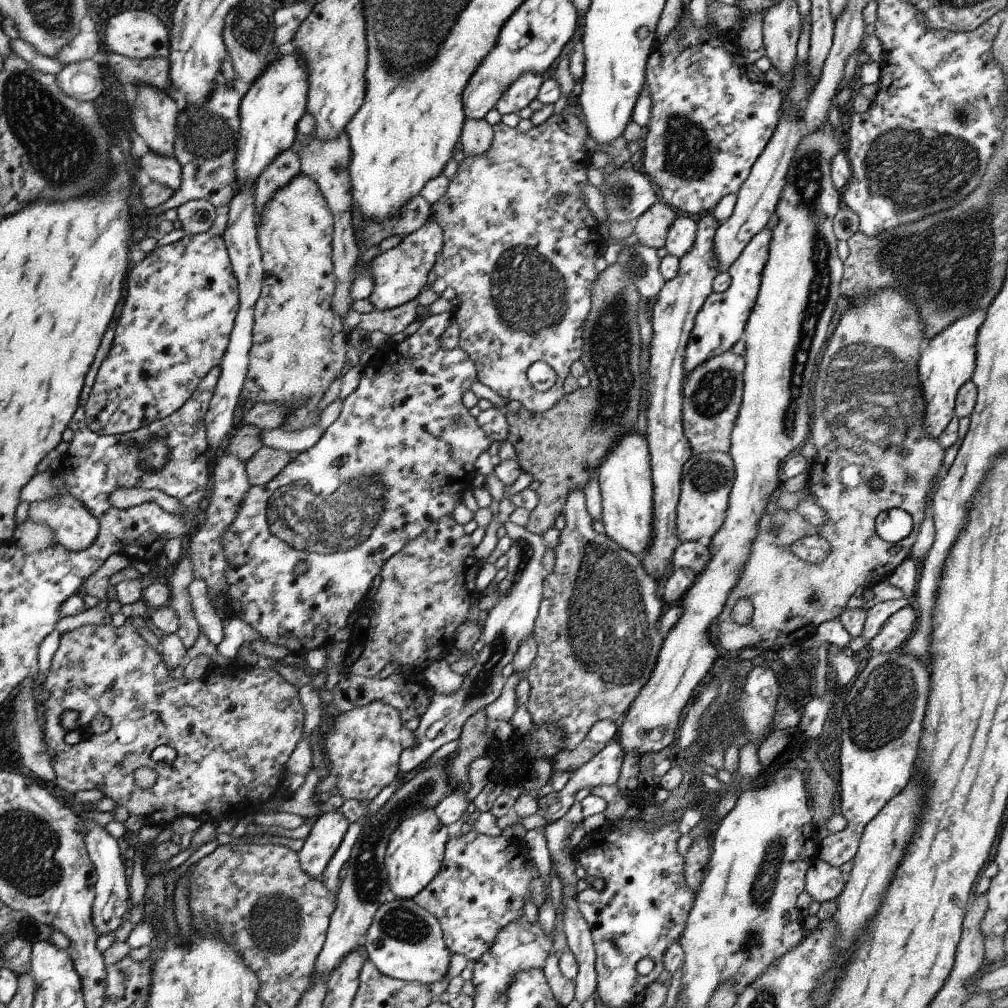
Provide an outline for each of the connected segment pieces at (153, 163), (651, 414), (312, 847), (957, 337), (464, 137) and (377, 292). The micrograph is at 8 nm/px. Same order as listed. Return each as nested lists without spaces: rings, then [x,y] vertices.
[[[149,150],[139,164],[152,181],[168,186],[173,192],[181,186],[181,167],[175,157],[162,157]]]
[[[702,218],[698,222],[698,231],[696,241],[692,249],[679,260],[678,275],[670,281],[665,282],[664,288],[658,294],[658,297],[650,305],[650,318],[654,335],[650,344],[650,379],[648,383],[648,434],[647,444],[651,459],[651,474],[653,479],[653,542],[650,549],[640,557],[641,564],[645,570],[657,581],[671,572],[671,559],[675,549],[680,544],[676,533],[677,505],[681,492],[682,468],[686,462],[693,456],[690,444],[683,434],[682,408],[683,408],[683,385],[687,374],[684,369],[685,349],[687,348],[691,331],[694,329],[695,319],[704,305],[706,298],[713,292],[713,281],[718,274],[715,251],[713,250],[713,239],[720,222],[716,218]]]
[[[329,811],[314,822],[299,854],[302,870],[312,879],[321,879],[332,856],[342,845],[349,828],[348,820],[338,811]]]
[[[986,309],[974,310],[950,324],[925,342],[919,357],[920,384],[925,397],[925,432],[937,439],[955,416],[955,401],[966,382],[971,381],[976,361],[978,330],[986,319]]]
[[[467,119],[460,136],[466,157],[474,157],[488,151],[493,142],[493,126],[484,119]]]
[[[432,218],[418,230],[403,238],[402,242],[372,260],[374,289],[370,302],[377,311],[394,309],[410,302],[428,287],[427,276],[433,269],[436,258],[442,255],[444,231]]]

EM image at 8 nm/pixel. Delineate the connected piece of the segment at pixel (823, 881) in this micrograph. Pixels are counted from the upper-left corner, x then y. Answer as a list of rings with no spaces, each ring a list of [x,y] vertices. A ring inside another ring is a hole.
[[[818,859],[805,875],[805,890],[813,900],[822,904],[836,899],[843,892],[846,879],[838,867]]]

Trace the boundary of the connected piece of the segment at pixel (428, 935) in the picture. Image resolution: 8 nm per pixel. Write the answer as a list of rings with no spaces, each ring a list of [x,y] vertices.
[[[398,899],[385,903],[374,914],[363,944],[368,959],[385,976],[432,985],[446,974],[451,951],[443,940],[440,922],[412,899]]]

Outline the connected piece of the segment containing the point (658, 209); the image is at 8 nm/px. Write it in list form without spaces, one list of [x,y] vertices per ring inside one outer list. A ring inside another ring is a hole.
[[[659,200],[638,218],[635,234],[642,245],[657,250],[665,246],[669,229],[676,220],[676,212]]]

